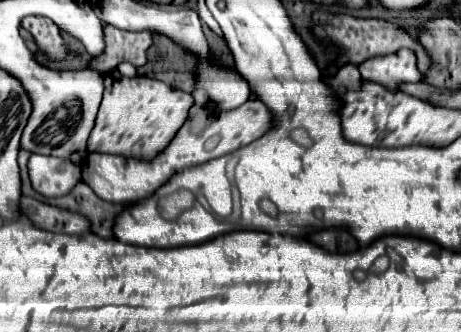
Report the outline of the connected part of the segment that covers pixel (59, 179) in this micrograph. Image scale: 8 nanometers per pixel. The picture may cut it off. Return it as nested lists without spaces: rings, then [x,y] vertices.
[[[31,154],[27,168],[33,190],[45,198],[65,196],[77,182],[81,182],[81,168],[69,160]]]

